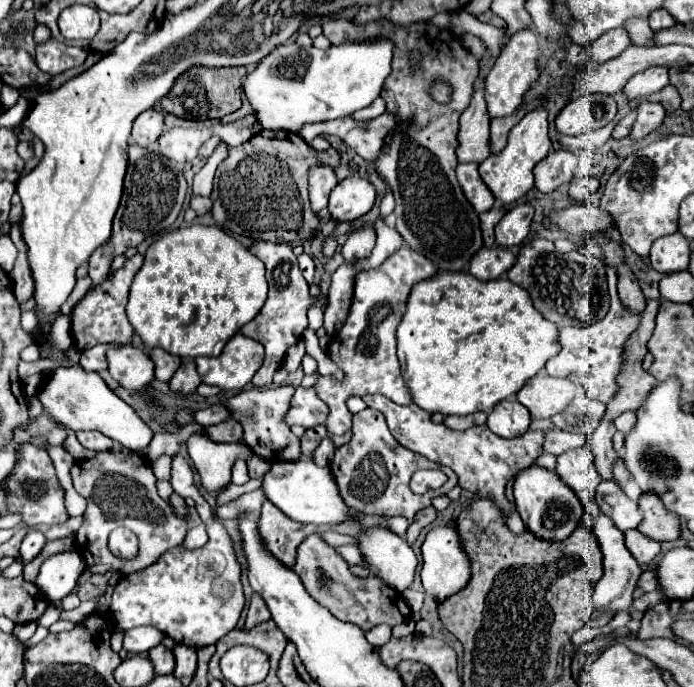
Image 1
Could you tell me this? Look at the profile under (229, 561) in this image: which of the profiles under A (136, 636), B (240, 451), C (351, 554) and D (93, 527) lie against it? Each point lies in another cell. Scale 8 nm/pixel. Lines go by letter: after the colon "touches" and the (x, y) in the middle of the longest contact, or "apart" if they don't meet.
A: touches (150, 626)
B: touches (189, 463)
C: apart
D: touches (150, 564)

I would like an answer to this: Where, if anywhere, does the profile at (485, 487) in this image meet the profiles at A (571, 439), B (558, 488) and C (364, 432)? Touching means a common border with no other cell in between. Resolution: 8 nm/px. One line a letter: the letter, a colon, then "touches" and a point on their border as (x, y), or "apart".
A: touches (543, 442)
B: touches (524, 469)
C: touches (414, 450)

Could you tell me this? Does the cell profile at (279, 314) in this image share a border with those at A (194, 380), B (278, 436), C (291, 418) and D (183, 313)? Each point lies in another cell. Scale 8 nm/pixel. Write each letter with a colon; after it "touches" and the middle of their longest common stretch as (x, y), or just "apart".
A: apart
B: touches (263, 387)
C: apart
D: touches (267, 286)

